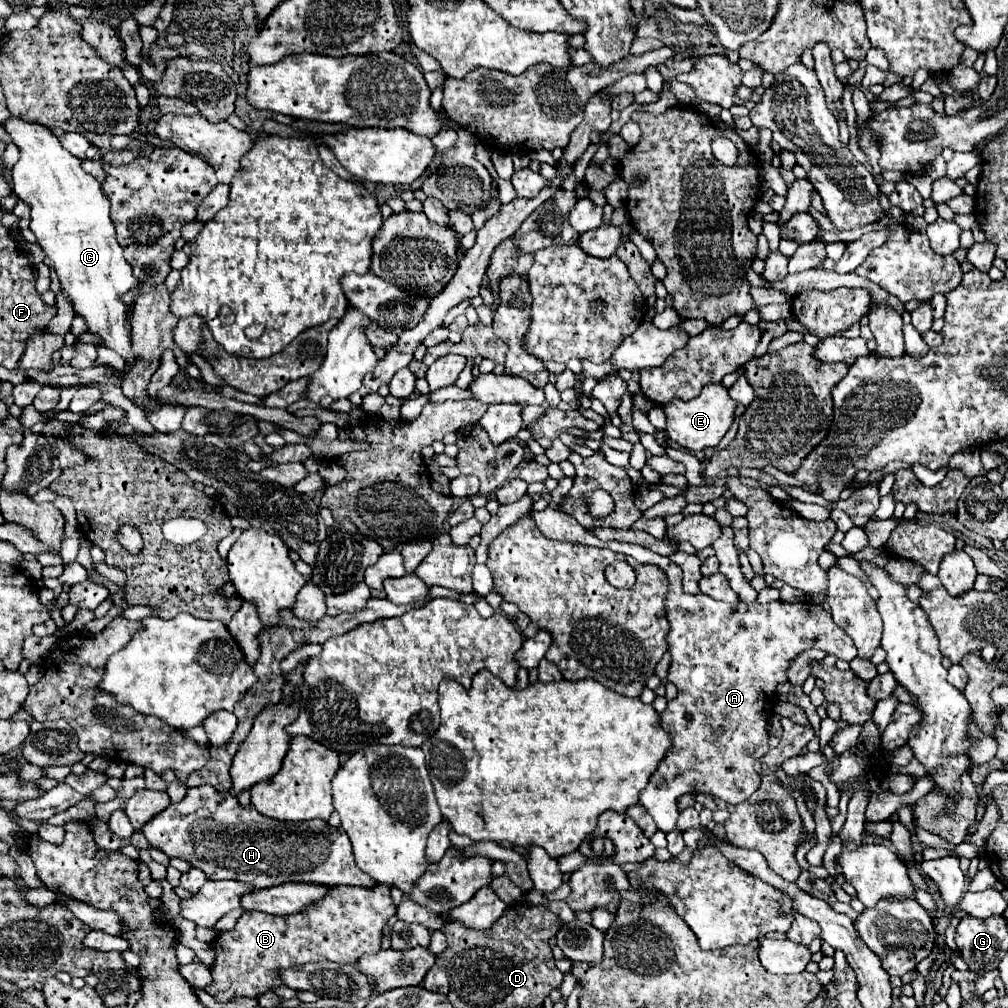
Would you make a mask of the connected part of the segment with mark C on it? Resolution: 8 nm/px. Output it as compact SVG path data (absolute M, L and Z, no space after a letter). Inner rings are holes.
M14 114L2 126L20 150L20 158L12 168L12 186L16 196L26 204L30 204L32 208L30 230L36 234L36 242L44 248L48 264L56 268L60 284L74 304L74 312L84 316L88 330L92 334L98 334L104 340L102 342L104 346L116 350L126 360L126 366L132 366L136 356L130 350L130 324L124 322L128 306L120 300L120 294L132 290L138 284L138 280L134 278L132 268L122 256L122 248L116 240L116 230L110 220L110 202L102 194L102 188L96 182L96 178L82 170L80 158L72 156L70 152L66 152L66 148L62 148L52 128L38 124L34 120L22 120Z

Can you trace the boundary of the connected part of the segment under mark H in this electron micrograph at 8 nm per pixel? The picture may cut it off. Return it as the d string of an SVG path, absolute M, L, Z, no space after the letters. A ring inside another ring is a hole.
M210 784L188 788L186 796L178 804L170 804L162 810L154 820L150 820L140 830L152 848L162 850L172 858L188 860L192 866L200 868L208 880L240 880L252 884L254 888L270 888L284 882L308 882L308 884L324 884L324 886L364 886L374 888L376 882L370 880L354 862L352 846L342 828L330 828L324 820L308 820L308 822L280 822L270 820L256 812L254 806L240 806L232 792L218 792Z

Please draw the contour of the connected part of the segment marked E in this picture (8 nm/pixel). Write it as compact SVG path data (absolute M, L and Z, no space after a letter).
M708 384L702 388L700 396L694 400L672 400L662 408L666 414L666 434L670 442L676 442L678 446L684 446L688 450L706 450L716 446L724 434L728 432L732 424L732 416L736 410L736 402L728 396L728 390L722 384Z

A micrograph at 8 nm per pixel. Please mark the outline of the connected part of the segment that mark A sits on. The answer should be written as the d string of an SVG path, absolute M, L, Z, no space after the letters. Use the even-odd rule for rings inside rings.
M546 508L542 512L532 510L534 522L538 530L552 540L564 540L564 542L576 542L576 544L588 544L588 546L598 546L598 548L608 548L626 556L632 556L638 562L644 564L654 564L666 572L670 590L666 596L666 618L670 622L670 634L668 634L668 650L672 654L672 664L668 670L668 680L676 684L678 696L668 702L666 710L662 712L662 722L660 726L670 734L672 738L672 748L666 752L662 762L658 764L656 772L650 776L650 784L646 790L640 792L640 804L648 810L648 814L654 818L658 828L662 832L670 832L676 828L678 820L678 810L674 810L674 804L678 796L682 794L712 794L726 804L740 804L748 800L760 786L760 778L754 770L754 760L764 756L768 752L768 720L772 712L762 712L762 700L770 700L772 692L776 690L778 684L788 682L788 668L790 662L800 656L804 650L810 648L820 648L826 654L832 654L840 660L854 660L856 658L856 648L842 632L830 612L826 612L820 604L814 602L782 602L774 600L768 604L760 602L738 602L734 608L732 604L712 600L706 594L684 594L682 592L682 580L678 570L670 570L674 562L670 558L654 554L652 550L640 546L640 544L622 544L622 542L602 542L594 534L590 534L586 528L582 528L574 516L556 510L556 508Z

